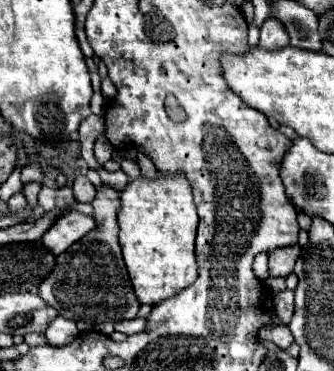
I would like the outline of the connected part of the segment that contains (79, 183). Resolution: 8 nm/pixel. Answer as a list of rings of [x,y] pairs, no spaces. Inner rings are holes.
[[[76,177],[72,191],[74,191],[74,199],[82,201],[82,203],[92,203],[92,199],[96,195],[96,187],[88,181],[88,177]]]

